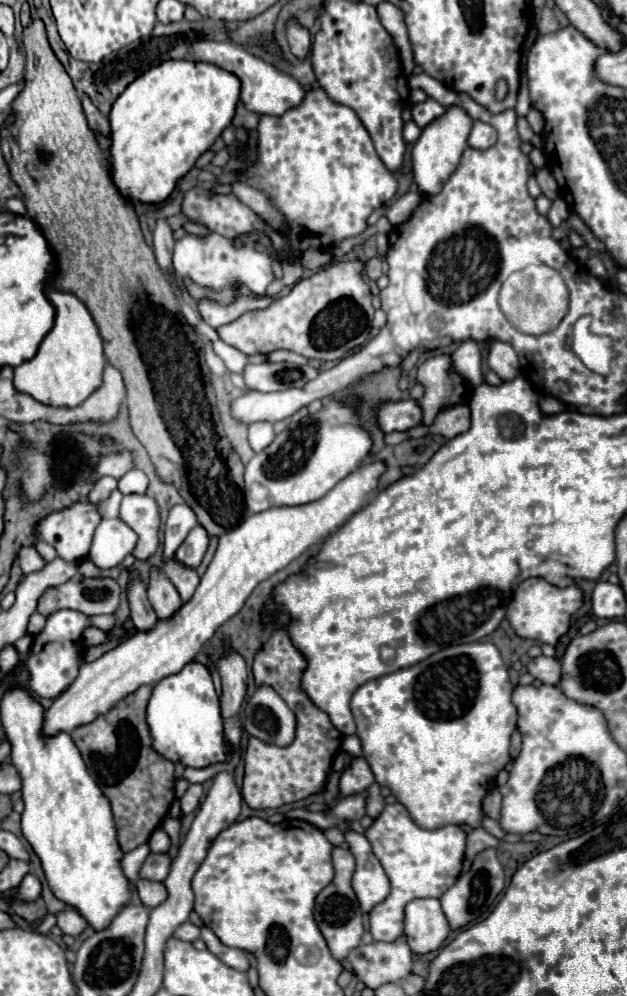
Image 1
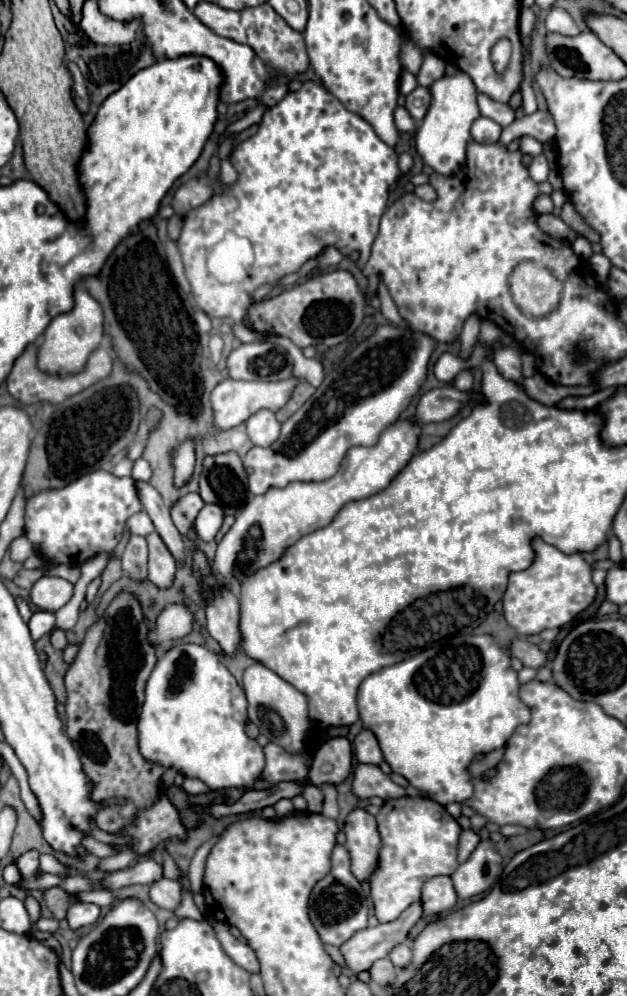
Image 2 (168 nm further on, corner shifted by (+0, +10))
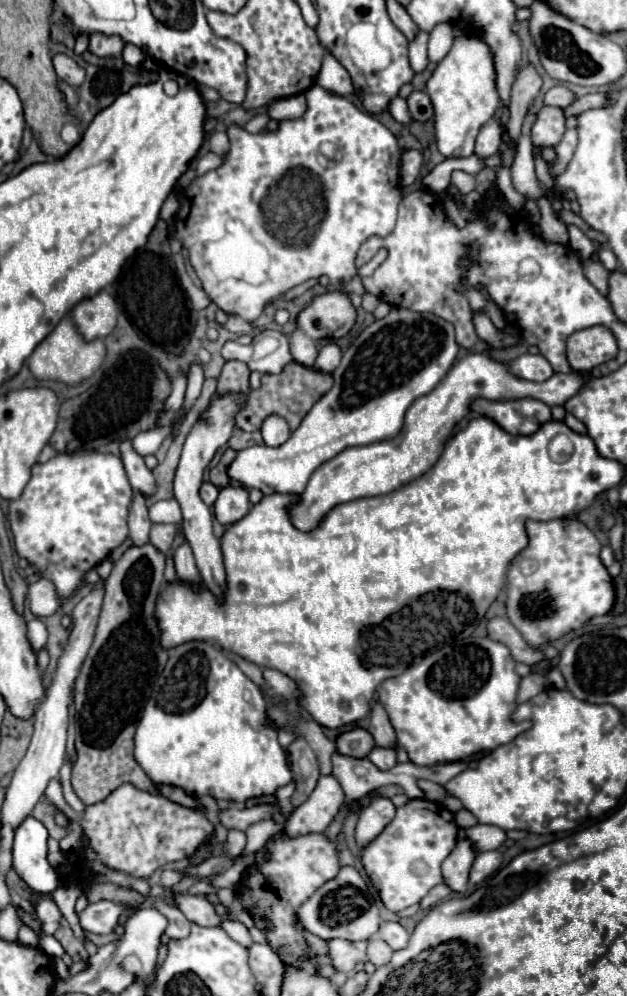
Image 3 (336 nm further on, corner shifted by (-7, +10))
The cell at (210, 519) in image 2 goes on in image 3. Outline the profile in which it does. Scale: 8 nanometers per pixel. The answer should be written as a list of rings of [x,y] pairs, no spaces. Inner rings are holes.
[[[229,484],[227,488],[221,488],[219,498],[215,500],[217,520],[225,526],[241,520],[249,512],[249,508],[251,508],[249,490],[243,486],[231,486]]]

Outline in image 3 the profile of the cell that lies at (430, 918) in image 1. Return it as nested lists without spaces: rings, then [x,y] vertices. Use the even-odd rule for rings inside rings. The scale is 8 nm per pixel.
[[[463,838],[453,848],[451,856],[443,862],[443,878],[455,892],[465,892],[469,886],[469,870],[475,860],[475,844],[469,838]]]

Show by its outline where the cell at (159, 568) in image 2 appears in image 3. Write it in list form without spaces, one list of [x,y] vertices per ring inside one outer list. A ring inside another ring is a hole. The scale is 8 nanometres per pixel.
[[[153,524],[153,528],[151,528],[151,544],[157,550],[161,550],[163,554],[169,554],[175,534],[177,534],[175,524]]]

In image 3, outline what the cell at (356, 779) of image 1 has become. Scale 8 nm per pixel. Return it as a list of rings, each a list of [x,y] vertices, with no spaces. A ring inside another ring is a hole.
[[[375,702],[375,704],[373,704],[369,732],[373,734],[377,746],[393,746],[393,744],[395,744],[395,730],[393,730],[393,724],[391,724],[389,714],[387,714],[387,710],[383,708],[381,702]]]

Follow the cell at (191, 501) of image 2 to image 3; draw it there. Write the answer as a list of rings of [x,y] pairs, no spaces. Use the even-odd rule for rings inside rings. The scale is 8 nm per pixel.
[[[203,482],[201,484],[201,498],[207,506],[213,506],[213,502],[217,500],[217,494],[219,494],[219,488],[211,482]]]

